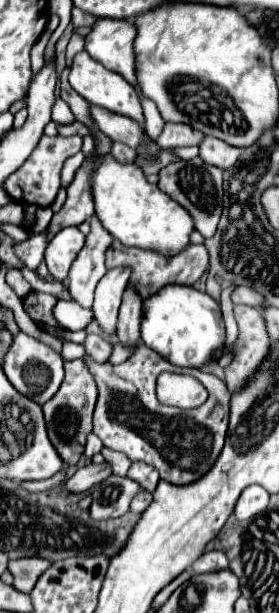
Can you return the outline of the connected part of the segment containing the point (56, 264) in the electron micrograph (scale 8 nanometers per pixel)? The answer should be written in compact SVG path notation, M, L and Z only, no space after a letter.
M63 228L51 238L47 250L45 250L45 262L55 280L63 280L69 274L71 262L75 260L75 254L81 250L85 242L85 236L79 228Z

